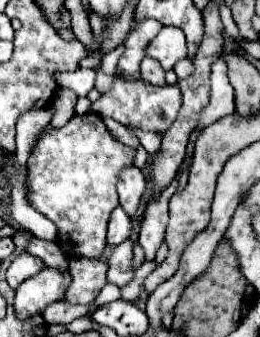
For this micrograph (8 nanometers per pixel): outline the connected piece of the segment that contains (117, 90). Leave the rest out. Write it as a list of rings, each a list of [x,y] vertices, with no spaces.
[[[115,79],[113,89],[103,95],[99,101],[93,103],[93,113],[99,113],[103,117],[113,117],[115,121],[119,121],[125,127],[131,129],[143,129],[143,131],[155,131],[159,135],[163,135],[173,119],[179,113],[181,107],[181,91],[175,85],[167,85],[167,87],[153,87],[145,81],[125,81],[125,79]]]

